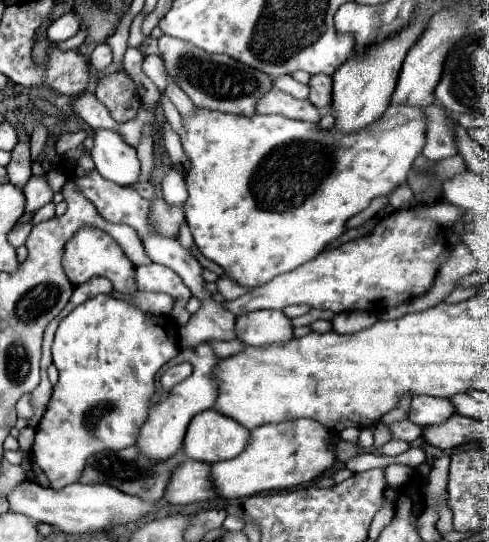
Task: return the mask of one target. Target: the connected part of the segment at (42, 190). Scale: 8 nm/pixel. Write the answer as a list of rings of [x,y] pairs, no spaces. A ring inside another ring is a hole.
[[[31,176],[25,184],[25,196],[27,196],[27,212],[35,212],[47,202],[53,200],[53,190],[47,182],[47,176]]]

